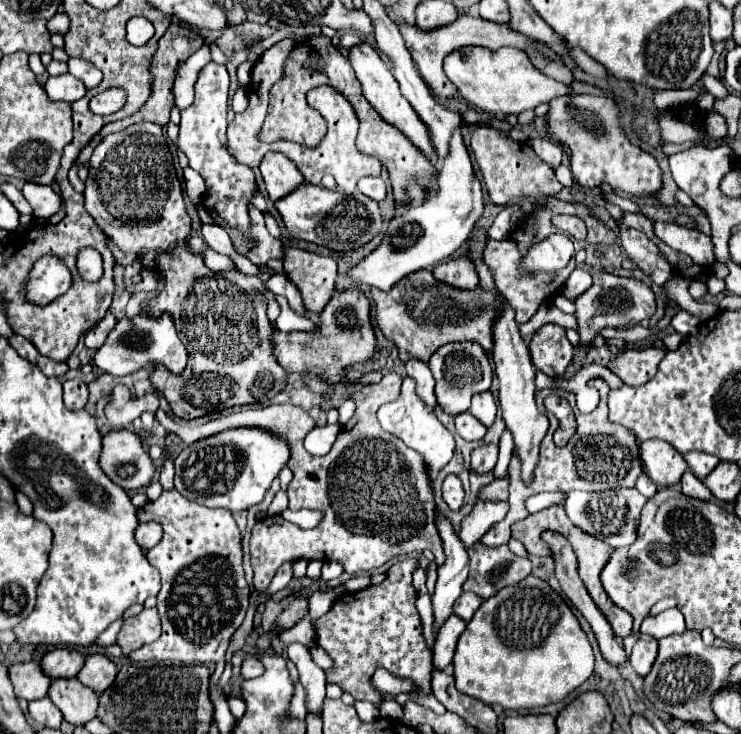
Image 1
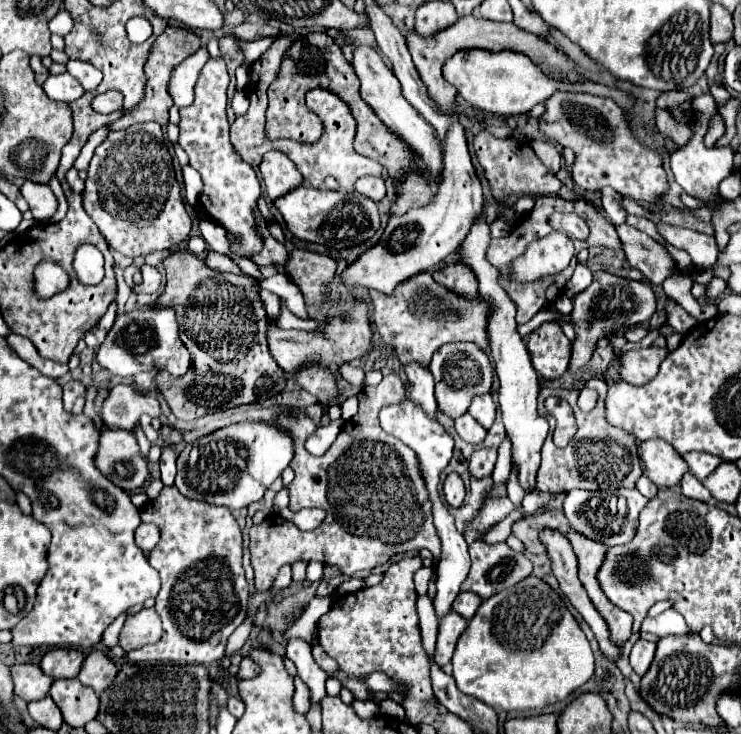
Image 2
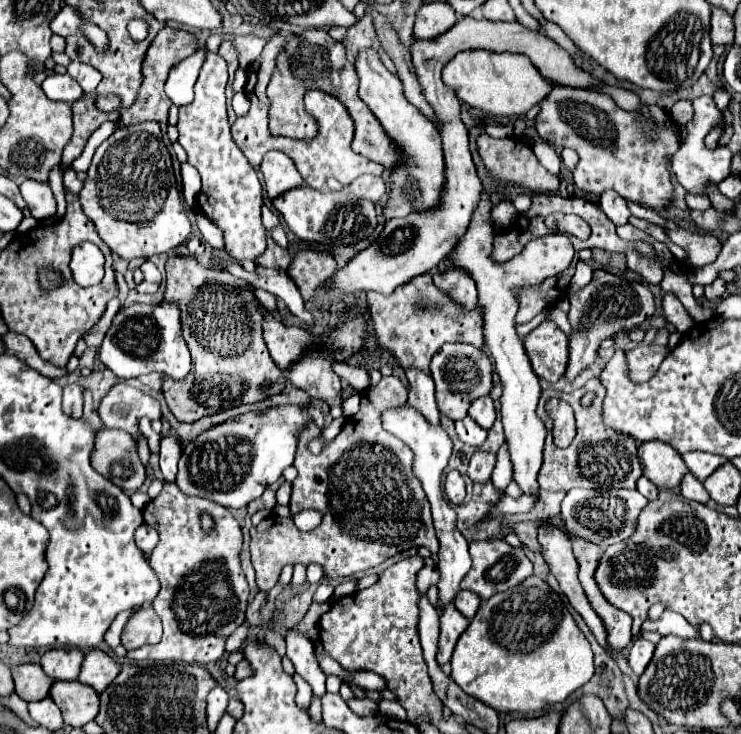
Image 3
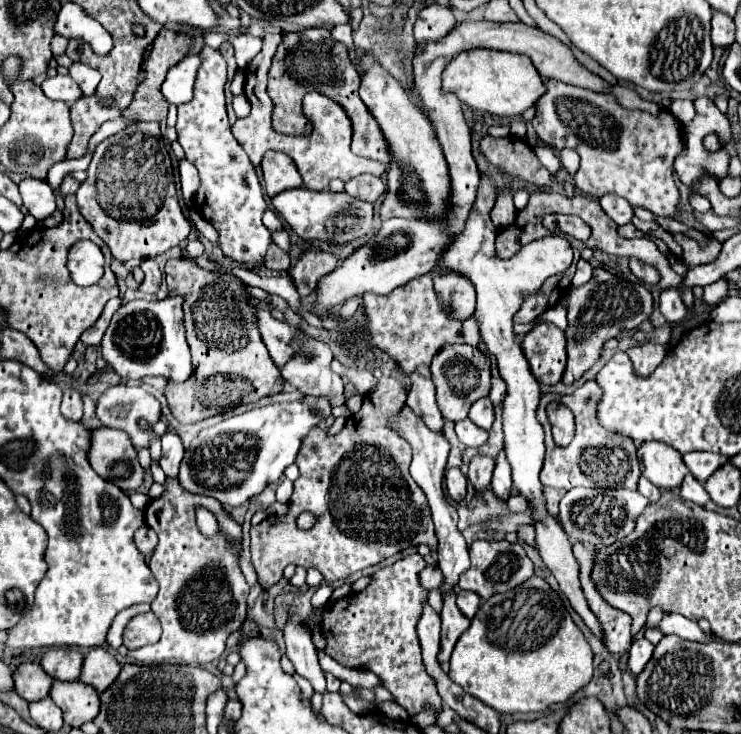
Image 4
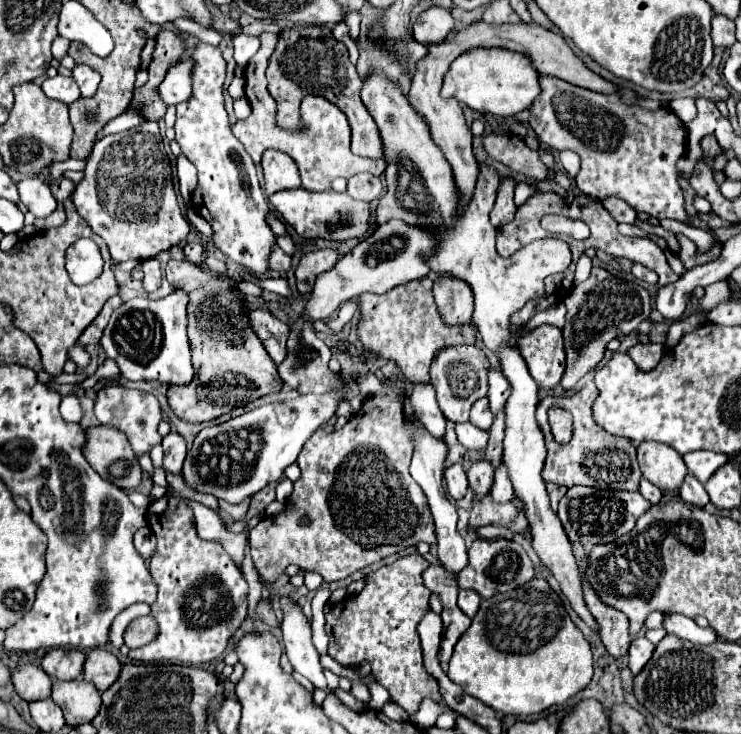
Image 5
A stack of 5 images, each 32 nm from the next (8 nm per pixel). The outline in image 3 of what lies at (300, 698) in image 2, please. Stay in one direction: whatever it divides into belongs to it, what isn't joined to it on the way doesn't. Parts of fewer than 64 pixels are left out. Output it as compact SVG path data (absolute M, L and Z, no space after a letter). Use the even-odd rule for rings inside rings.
M298 674L293 675L293 680L296 682L296 688L298 688L298 692L296 692L296 704L306 710L310 706L310 700L312 700L312 690L308 688L308 684Z

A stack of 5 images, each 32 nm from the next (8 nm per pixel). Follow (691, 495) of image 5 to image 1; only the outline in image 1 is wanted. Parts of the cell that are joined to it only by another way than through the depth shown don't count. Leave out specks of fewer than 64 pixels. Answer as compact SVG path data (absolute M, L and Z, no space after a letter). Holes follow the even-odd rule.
M690 470L684 472L680 484L682 484L682 492L686 496L692 496L692 498L698 498L698 500L712 500L712 492Z

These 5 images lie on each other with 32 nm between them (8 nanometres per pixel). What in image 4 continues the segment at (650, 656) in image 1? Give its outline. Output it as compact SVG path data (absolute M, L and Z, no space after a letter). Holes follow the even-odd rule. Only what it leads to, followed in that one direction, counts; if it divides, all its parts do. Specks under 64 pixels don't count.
M636 638L632 642L632 648L630 648L630 658L628 658L628 666L634 674L640 674L646 666L646 662L652 658L652 652L654 652L654 644L648 642L646 638Z

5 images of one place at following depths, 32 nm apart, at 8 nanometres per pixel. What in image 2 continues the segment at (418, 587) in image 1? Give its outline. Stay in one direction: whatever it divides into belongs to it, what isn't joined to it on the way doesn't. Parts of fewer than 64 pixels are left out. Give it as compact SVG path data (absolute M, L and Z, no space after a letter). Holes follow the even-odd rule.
M420 568L414 574L414 586L418 595L424 595L428 590L428 580L432 578L432 568Z

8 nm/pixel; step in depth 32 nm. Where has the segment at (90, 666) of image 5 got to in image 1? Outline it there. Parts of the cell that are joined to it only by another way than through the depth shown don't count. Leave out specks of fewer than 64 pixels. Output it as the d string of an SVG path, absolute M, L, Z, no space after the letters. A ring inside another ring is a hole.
M92 654L86 658L84 668L78 672L78 680L92 688L96 694L102 694L114 682L118 666L104 654Z

